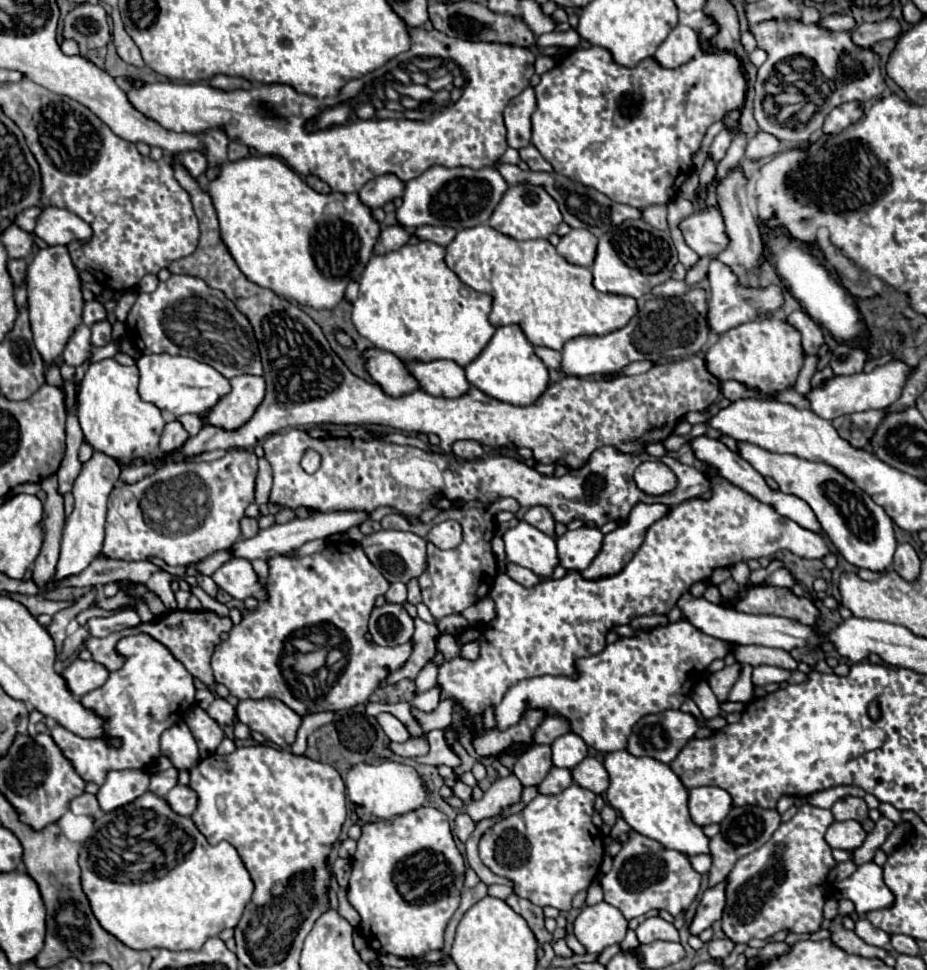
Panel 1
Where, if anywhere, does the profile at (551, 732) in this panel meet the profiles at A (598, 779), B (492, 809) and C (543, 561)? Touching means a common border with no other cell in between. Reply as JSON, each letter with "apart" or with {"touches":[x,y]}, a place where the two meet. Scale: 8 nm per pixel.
{"A":"apart","B":"apart","C":"apart"}

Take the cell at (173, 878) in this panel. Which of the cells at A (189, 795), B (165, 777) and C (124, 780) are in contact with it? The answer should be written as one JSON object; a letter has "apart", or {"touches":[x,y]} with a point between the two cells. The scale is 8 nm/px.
{"A":{"touches":[174,811]},"B":{"touches":[155,793]},"C":{"touches":[126,803]}}

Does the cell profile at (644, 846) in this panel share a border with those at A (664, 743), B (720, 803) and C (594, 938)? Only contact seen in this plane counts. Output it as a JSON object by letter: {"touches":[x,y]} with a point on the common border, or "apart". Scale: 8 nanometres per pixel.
{"A":"apart","B":"apart","C":{"touches":[617,909]}}

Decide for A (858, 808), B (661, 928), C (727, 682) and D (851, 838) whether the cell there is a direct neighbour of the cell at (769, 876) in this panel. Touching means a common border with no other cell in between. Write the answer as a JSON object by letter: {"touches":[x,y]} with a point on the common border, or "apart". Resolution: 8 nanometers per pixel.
{"A":{"touches":[832,814]},"B":"apart","C":"apart","D":{"touches":[824,835]}}

